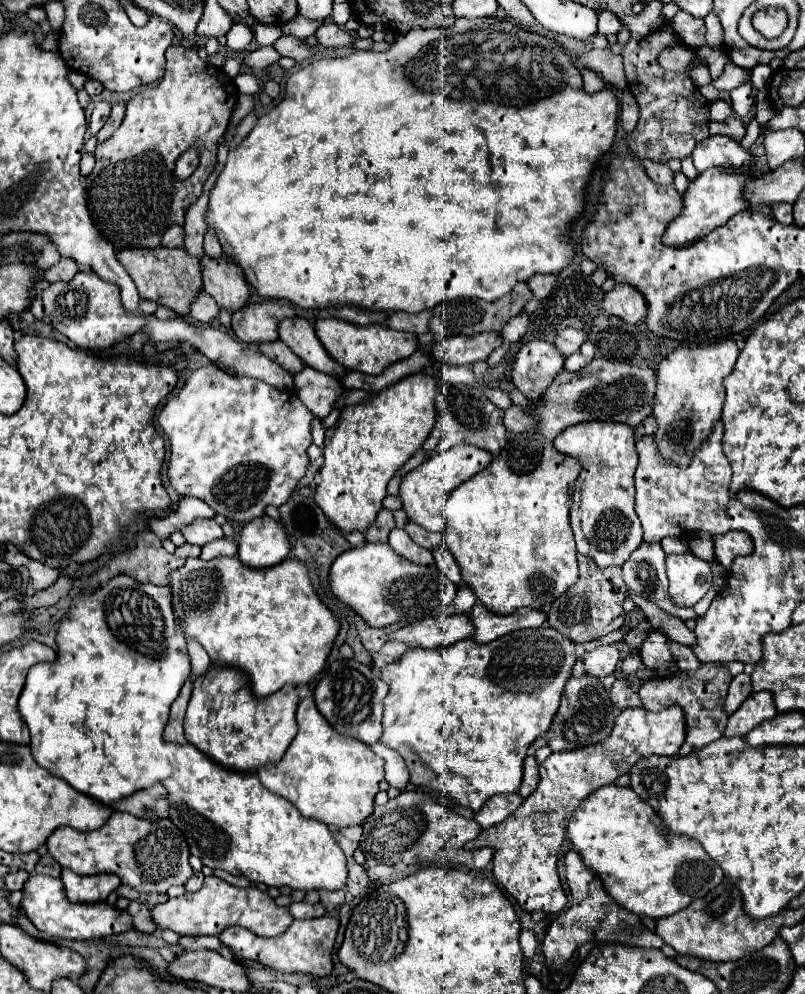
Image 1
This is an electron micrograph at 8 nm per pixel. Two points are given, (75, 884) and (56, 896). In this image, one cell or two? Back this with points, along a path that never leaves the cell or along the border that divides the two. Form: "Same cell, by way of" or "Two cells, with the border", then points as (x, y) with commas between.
Two cells, with the border (61, 877), (65, 885), (67, 898), (72, 903), (95, 905), (106, 902)

